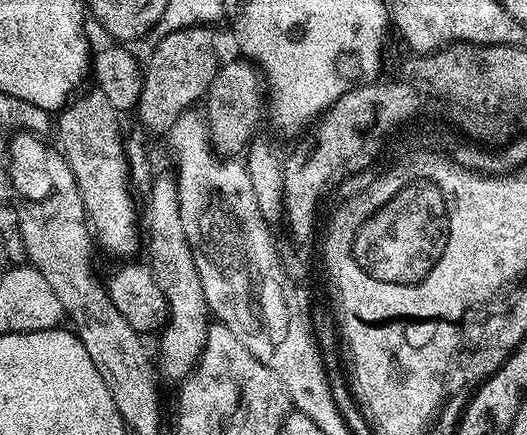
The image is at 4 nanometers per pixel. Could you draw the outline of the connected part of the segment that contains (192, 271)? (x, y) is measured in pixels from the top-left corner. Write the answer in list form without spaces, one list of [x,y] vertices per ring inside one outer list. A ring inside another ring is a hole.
[[[157,175],[150,185],[151,192],[148,220],[146,216],[146,260],[168,303],[168,323],[159,333],[158,368],[173,382],[179,382],[200,363],[200,355],[208,337],[210,313],[206,294],[202,294],[202,278],[198,278],[198,266],[194,266],[194,254],[190,254],[190,242],[186,242],[186,230],[182,227],[175,179],[171,175]]]

